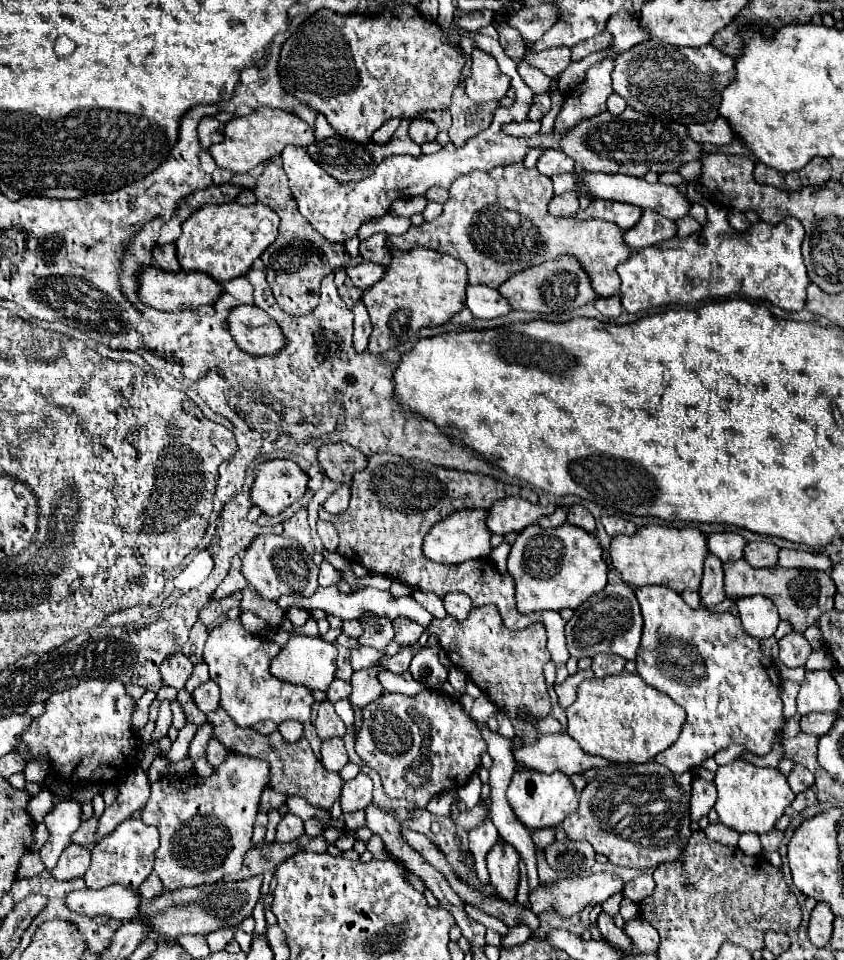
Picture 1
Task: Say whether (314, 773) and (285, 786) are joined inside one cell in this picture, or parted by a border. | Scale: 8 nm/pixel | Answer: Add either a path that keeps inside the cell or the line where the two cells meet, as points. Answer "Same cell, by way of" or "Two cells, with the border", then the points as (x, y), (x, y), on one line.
Same cell, by way of (299, 780)

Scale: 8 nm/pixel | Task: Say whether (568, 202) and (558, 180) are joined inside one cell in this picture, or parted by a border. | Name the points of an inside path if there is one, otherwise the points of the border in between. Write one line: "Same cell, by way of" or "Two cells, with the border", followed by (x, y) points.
Two cells, with the border (554, 195), (562, 195), (563, 193), (566, 193), (568, 190), (577, 191)

